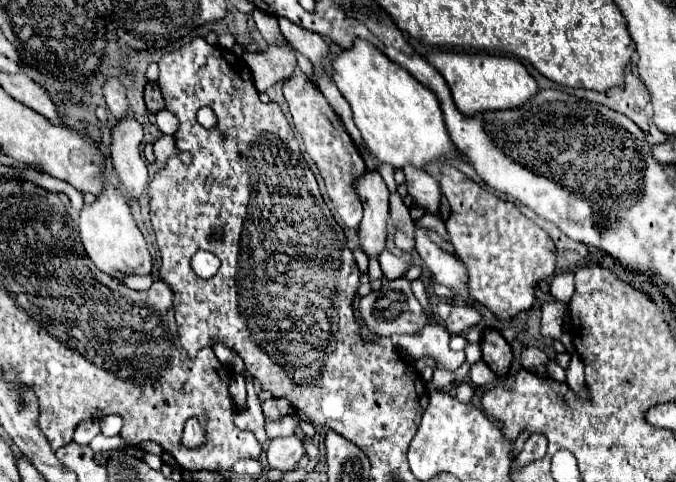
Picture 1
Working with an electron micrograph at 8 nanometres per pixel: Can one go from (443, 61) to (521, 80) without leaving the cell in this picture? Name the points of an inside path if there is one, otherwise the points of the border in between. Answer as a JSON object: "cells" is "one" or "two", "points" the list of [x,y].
{"cells":"one","points":[[453,63],[460,68],[496,93],[519,88]]}

